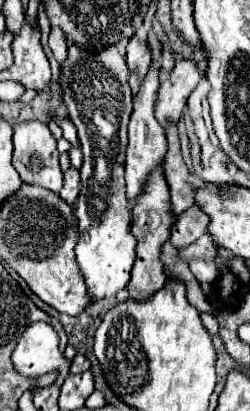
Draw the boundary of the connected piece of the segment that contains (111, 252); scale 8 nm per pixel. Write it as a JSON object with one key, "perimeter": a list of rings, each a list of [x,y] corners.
{"perimeter":[[[69,45],[67,61],[61,69],[63,101],[73,125],[79,129],[83,151],[81,193],[75,207],[79,221],[79,243],[75,247],[79,269],[87,283],[87,293],[93,301],[115,297],[129,283],[129,273],[135,261],[135,237],[129,231],[131,209],[125,197],[125,147],[127,123],[131,115],[131,89],[127,83],[129,69],[121,49],[103,49],[89,53],[77,45]]]}

